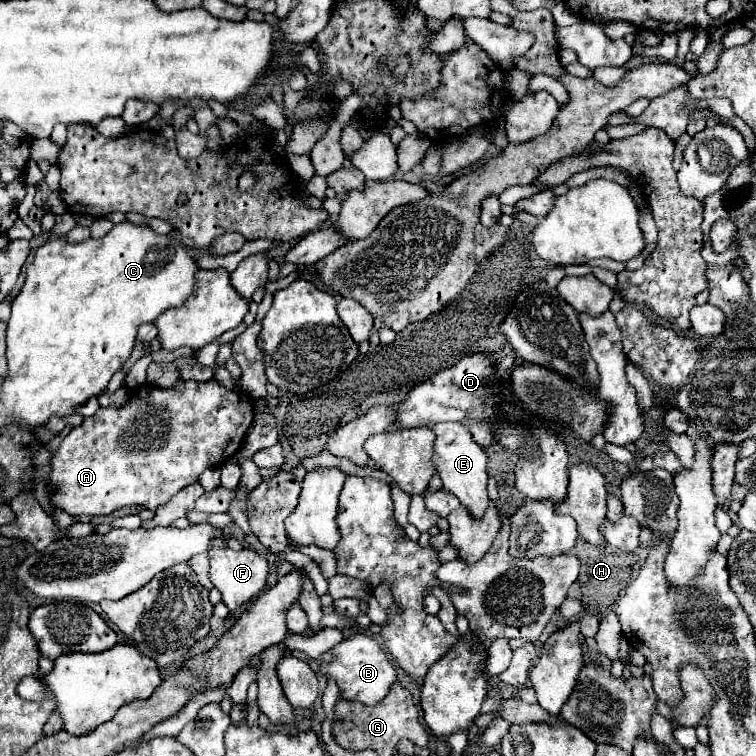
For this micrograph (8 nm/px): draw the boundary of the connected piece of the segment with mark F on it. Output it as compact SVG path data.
M213 547L209 549L209 557L211 557L211 583L221 591L223 603L231 611L249 603L253 597L257 597L265 589L269 565L267 565L267 559L263 555L257 555L253 549L243 547L235 551L229 547Z

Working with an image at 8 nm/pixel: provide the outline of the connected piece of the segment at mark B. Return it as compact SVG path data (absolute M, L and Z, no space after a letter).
M361 633L343 639L339 645L335 645L329 651L329 663L327 663L327 655L321 655L319 673L325 679L333 679L339 685L341 699L359 701L363 705L379 703L389 693L389 687L397 681L397 669L391 663L389 655L377 645L375 639Z

